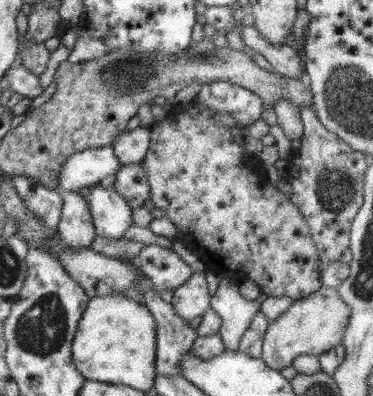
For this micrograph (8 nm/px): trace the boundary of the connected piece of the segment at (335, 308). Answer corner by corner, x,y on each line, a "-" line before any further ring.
320,285
317,291
310,293
307,297
293,300
281,315
269,323
262,337
262,352
259,358
266,366
279,371
284,367
289,367
296,355
313,354
316,356
333,349
333,346
342,343
342,335
349,321
349,316
349,306
339,297
336,288

